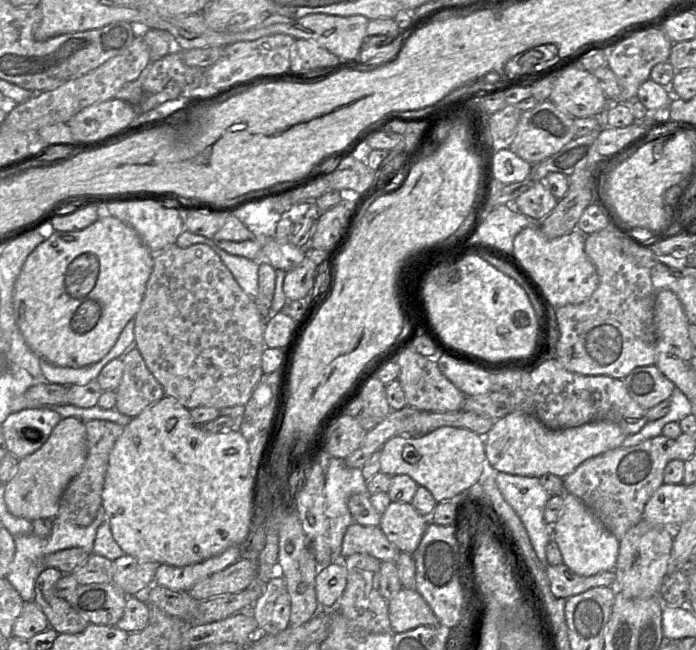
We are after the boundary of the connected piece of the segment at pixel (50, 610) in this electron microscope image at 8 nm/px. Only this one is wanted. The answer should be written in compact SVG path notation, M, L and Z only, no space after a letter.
M47 568L37 577L33 601L46 615L49 627L59 634L77 634L89 624L66 599L56 595L55 585L63 573L56 568Z

